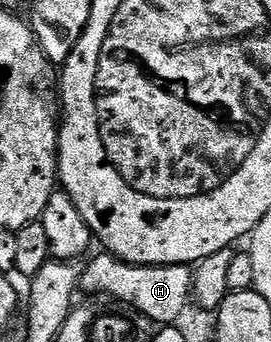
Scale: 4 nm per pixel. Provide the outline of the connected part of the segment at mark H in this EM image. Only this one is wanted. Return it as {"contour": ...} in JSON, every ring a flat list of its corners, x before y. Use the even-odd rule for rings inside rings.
{"contour":[[101,254,82,269,81,291,95,297,108,296,112,300,135,308,155,325,170,326,182,316,182,311,192,304,194,278,184,264,129,264,115,256]]}

